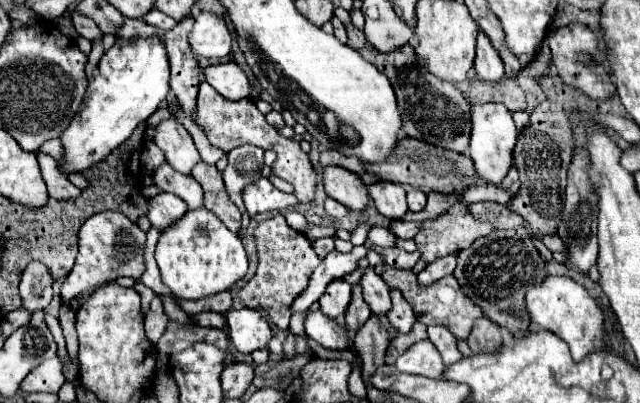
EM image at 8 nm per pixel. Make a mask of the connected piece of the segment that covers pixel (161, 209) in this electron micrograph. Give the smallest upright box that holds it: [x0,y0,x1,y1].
[148,193,186,231]

